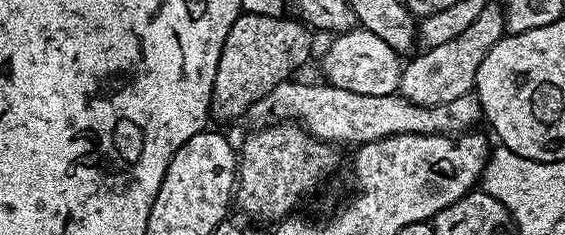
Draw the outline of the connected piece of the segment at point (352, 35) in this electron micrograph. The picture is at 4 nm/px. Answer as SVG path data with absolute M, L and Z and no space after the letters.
M362 27L351 28L349 32L339 33L336 40L324 52L324 76L327 83L342 90L354 90L354 94L382 94L394 96L400 91L402 71L401 53L395 52L378 34Z

